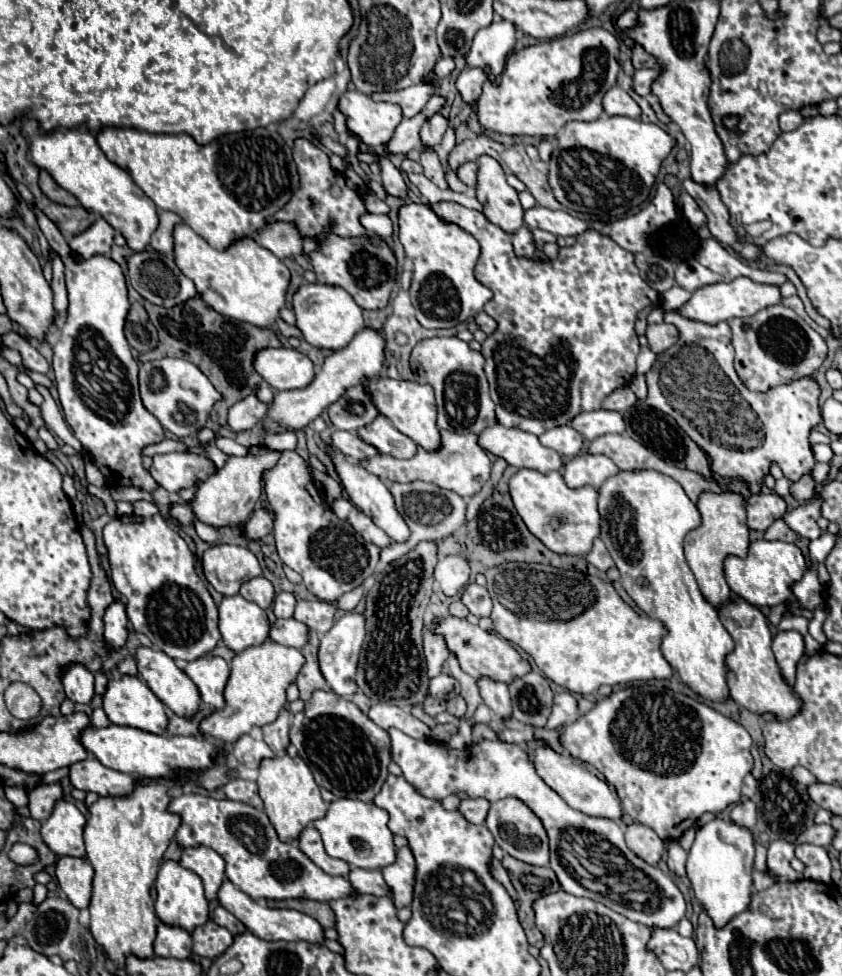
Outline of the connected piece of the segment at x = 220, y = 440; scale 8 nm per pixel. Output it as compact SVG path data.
M216 436L216 438L214 438L214 444L216 444L216 448L220 448L226 456L246 456L246 454L248 454L246 446L238 444L238 442L236 442L236 440L232 440L232 438Z

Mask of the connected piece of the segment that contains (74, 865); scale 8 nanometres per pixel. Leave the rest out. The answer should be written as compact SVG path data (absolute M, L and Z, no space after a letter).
M60 856L56 860L56 880L76 908L86 908L92 892L94 868L86 858Z

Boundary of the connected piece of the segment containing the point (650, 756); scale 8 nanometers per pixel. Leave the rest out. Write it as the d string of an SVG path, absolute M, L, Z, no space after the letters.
M632 686L632 688L624 688L624 690L612 692L610 696L602 698L600 702L596 702L596 706L594 706L588 714L580 716L574 724L564 726L562 744L564 744L564 748L566 748L572 756L576 756L576 758L580 758L582 762L588 762L588 764L592 764L596 770L600 770L600 772L606 776L608 784L616 788L618 798L622 800L622 810L624 810L628 816L632 816L636 822L650 826L662 840L666 840L666 838L680 838L682 832L688 830L690 826L694 826L694 822L696 822L704 812L720 814L720 812L724 812L728 806L738 804L738 802L740 802L740 796L742 796L742 794L740 794L742 780L744 780L744 776L752 770L752 764L754 764L752 754L750 754L752 738L750 738L750 734L748 734L740 724L734 724L734 720L722 716L722 714L716 712L714 708L710 708L710 706L706 706L706 704L702 704L702 702L690 698L690 696L684 696L684 694L666 690L666 688L656 688L656 686Z

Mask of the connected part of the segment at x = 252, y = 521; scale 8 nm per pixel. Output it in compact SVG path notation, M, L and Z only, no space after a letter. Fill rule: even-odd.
M256 510L252 516L242 524L240 536L246 540L260 540L268 532L272 532L272 514L268 510Z

